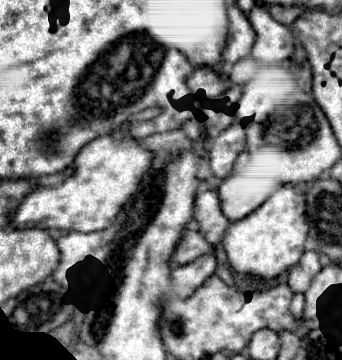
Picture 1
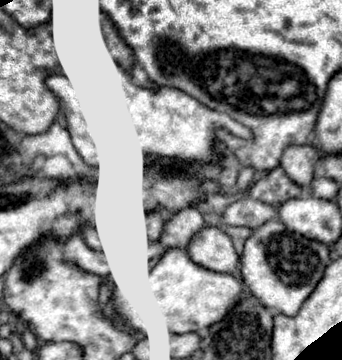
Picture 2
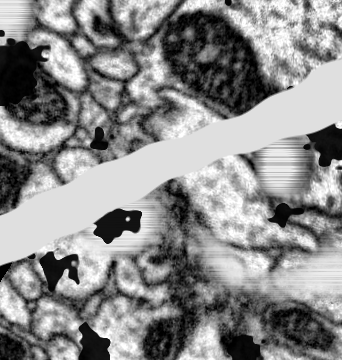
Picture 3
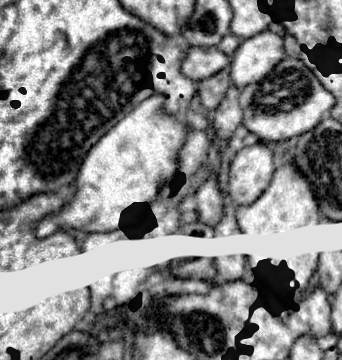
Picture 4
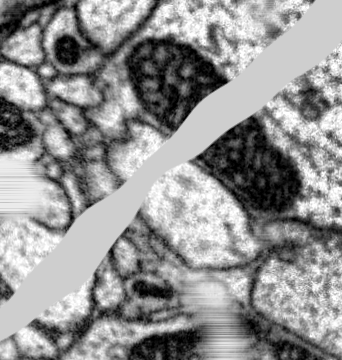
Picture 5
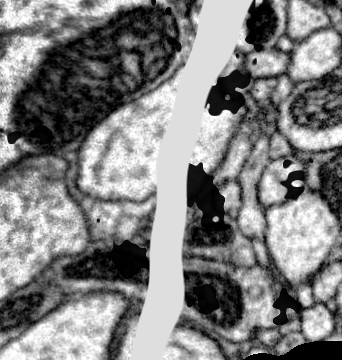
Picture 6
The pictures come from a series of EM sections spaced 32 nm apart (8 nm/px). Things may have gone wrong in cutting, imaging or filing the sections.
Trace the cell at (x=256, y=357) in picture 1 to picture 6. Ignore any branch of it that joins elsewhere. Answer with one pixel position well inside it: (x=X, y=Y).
(x=318, y=323)

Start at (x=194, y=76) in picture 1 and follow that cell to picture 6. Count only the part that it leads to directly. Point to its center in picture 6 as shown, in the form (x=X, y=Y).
(x=274, y=63)

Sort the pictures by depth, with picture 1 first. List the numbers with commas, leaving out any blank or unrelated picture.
1, 2, 3, 4, 5, 6

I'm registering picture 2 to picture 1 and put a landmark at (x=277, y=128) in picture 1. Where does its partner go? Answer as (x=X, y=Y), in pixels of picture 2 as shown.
(x=287, y=247)

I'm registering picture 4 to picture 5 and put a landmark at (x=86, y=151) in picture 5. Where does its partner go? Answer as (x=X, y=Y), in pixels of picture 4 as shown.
(x=207, y=122)

